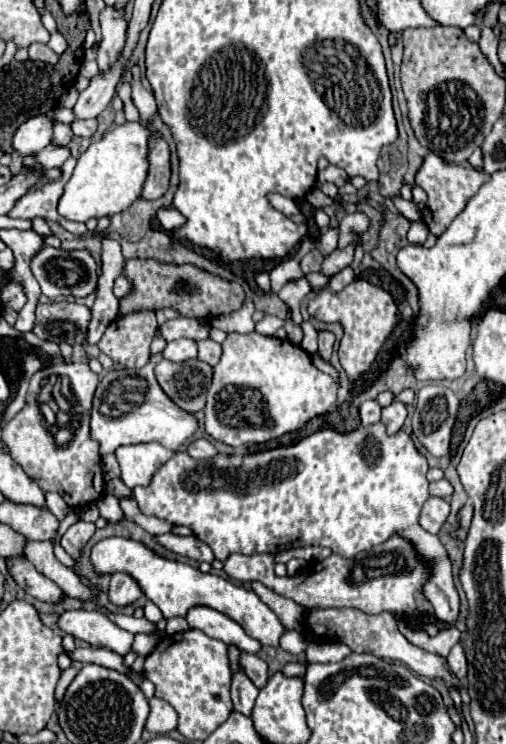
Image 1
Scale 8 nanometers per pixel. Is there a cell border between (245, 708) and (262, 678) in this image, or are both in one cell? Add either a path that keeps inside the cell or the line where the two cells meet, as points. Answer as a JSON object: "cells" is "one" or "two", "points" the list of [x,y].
{"cells":"two","points":[[242,652],[240,656],[241,667],[244,669],[245,675],[248,675],[248,678],[252,680],[252,682],[260,689]]}

